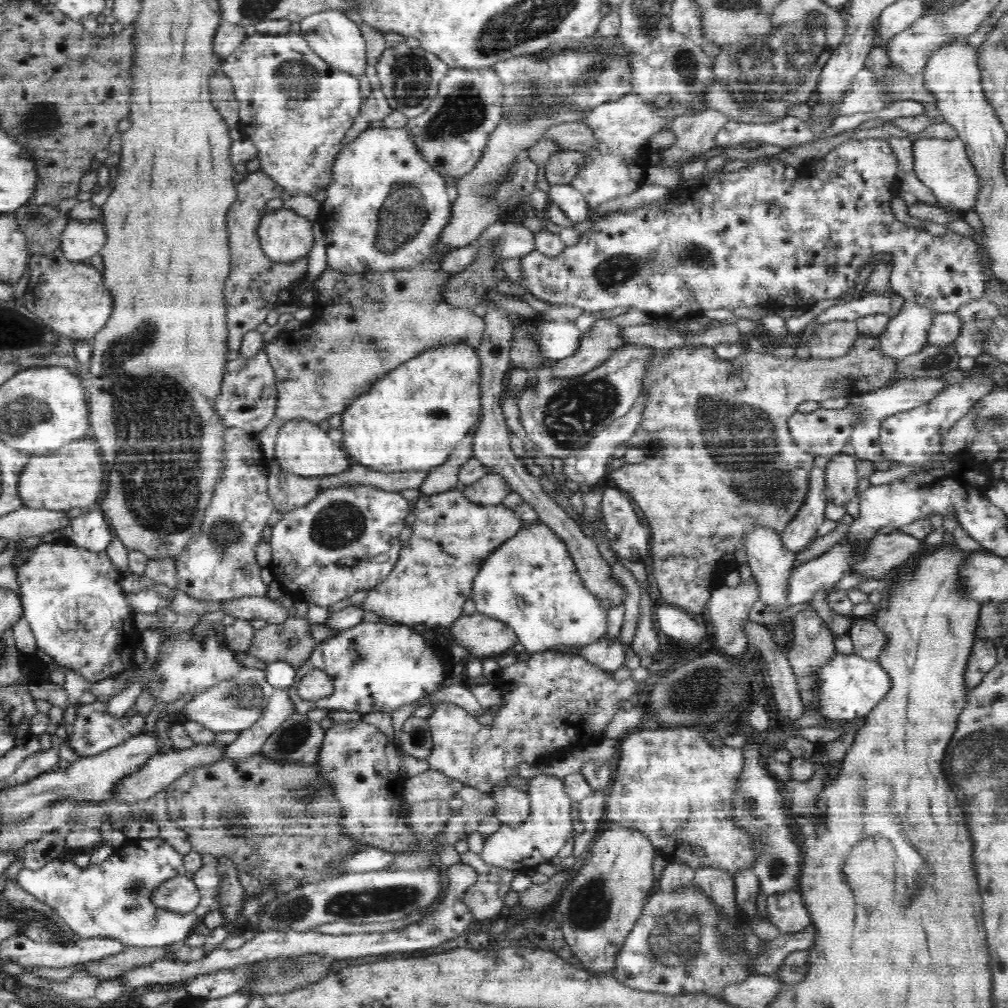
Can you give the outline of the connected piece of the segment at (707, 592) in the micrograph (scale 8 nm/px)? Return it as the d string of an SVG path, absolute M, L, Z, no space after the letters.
M862 334L855 340L848 354L844 356L824 359L808 357L805 360L794 357L790 359L779 359L770 353L744 351L734 359L720 359L714 354L713 348L694 347L682 345L680 348L660 349L650 359L649 370L645 372L645 380L641 384L641 392L645 392L645 405L642 411L640 430L647 430L650 435L648 455L640 464L624 464L621 468L610 470L609 477L612 483L620 491L625 491L633 501L635 508L641 515L645 524L650 528L650 556L652 574L648 575L649 584L652 586L655 598L666 605L673 605L688 611L695 616L701 615L709 604L711 592L717 585L723 584L723 572L730 572L730 568L724 567L724 556L728 554L741 553L744 547L744 537L748 529L756 529L758 526L774 529L774 533L782 535L782 532L789 526L790 520L805 506L806 498L810 489L810 472L813 470L814 456L804 453L802 447L794 442L794 439L787 428L788 418L797 411L799 404L816 401L817 403L828 398L853 397L856 394L867 393L888 385L894 381L897 362L892 357L886 357L878 344L878 337Z

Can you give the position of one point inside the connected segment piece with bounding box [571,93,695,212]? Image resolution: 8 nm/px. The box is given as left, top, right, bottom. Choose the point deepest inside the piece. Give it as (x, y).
(615, 167)

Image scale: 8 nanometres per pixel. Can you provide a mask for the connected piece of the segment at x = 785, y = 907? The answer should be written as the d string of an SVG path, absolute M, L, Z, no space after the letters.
M798 891L769 894L766 900L768 920L781 930L781 934L791 935L811 926L810 913L806 911L806 905L802 904L802 896Z

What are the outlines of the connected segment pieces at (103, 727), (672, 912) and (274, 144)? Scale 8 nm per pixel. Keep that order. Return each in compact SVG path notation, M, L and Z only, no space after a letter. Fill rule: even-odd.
M98 699L93 703L94 708L86 706L78 710L78 720L73 722L76 724L76 730L68 738L68 744L76 750L76 754L80 754L80 757L100 755L109 751L110 748L118 747L118 744L123 744L131 736L140 734L139 731L144 726L144 717L140 714L132 718L115 719L108 713L106 702L103 699Z
M694 882L675 891L656 890L649 896L642 916L626 937L611 974L622 984L639 991L715 996L726 984L736 984L749 978L746 960L754 958L763 944L739 908L738 916L747 939L742 948L736 948L736 954L732 954L720 937L731 928L730 919L718 914L714 902L706 898Z
M286 32L281 35L264 35L256 33L246 38L242 47L230 58L226 58L223 63L223 73L234 85L234 94L237 98L240 121L238 128L241 130L244 138L252 141L257 148L256 158L260 160L261 171L265 172L278 186L285 189L285 192L291 195L308 195L312 192L318 192L319 189L326 189L332 184L332 172L335 157L342 150L342 138L346 132L354 126L356 118L361 111L364 99L360 96L360 81L356 82L356 100L338 100L338 106L312 106L310 104L310 94L318 88L320 76L316 74L322 70L330 70L330 78L344 74L344 71L338 72L338 69L326 63L320 56L316 56L311 51L306 40L302 38L299 32ZM288 60L288 82L286 90L290 98L282 98L282 90L278 88L274 74L284 74L284 62Z

